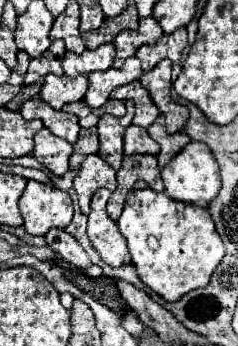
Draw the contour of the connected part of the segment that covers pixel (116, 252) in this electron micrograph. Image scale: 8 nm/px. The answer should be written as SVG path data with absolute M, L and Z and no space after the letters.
M99 188L91 198L91 212L89 212L89 230L87 236L101 256L101 260L109 266L123 266L127 264L129 250L123 234L117 230L117 224L107 216L107 200L111 192L107 188Z

